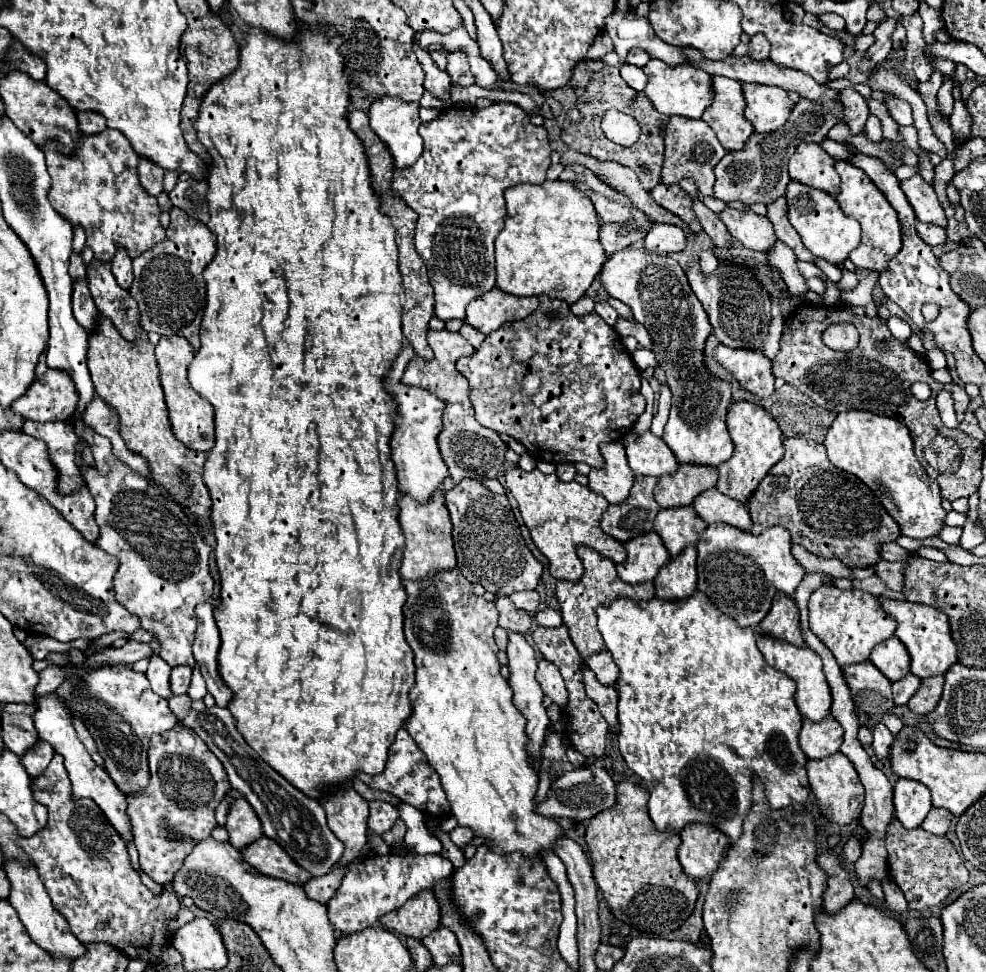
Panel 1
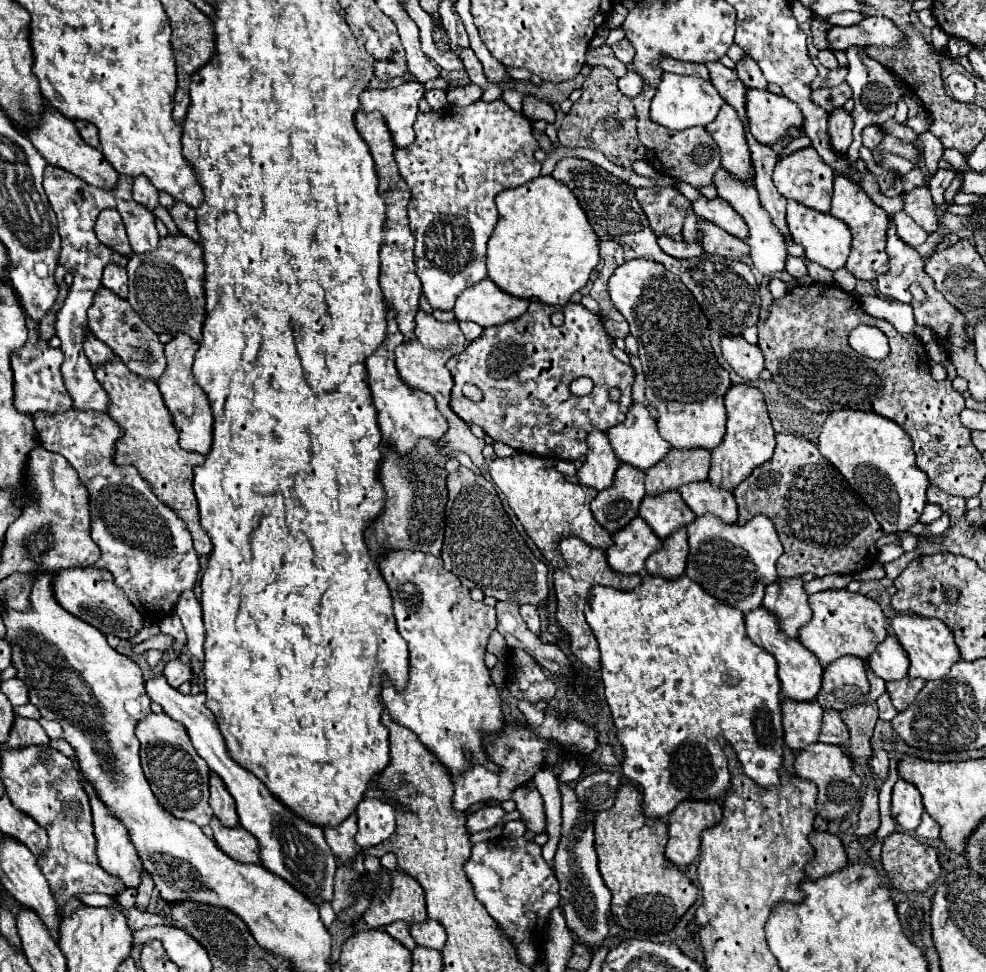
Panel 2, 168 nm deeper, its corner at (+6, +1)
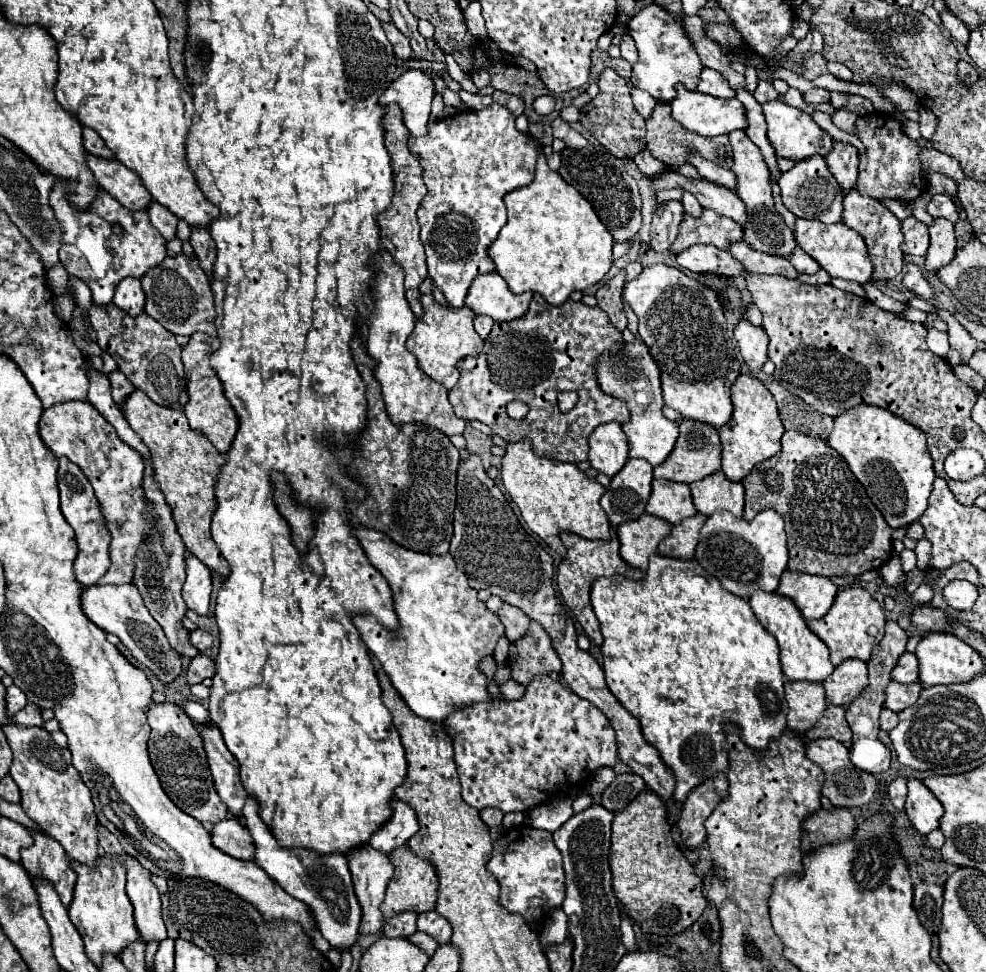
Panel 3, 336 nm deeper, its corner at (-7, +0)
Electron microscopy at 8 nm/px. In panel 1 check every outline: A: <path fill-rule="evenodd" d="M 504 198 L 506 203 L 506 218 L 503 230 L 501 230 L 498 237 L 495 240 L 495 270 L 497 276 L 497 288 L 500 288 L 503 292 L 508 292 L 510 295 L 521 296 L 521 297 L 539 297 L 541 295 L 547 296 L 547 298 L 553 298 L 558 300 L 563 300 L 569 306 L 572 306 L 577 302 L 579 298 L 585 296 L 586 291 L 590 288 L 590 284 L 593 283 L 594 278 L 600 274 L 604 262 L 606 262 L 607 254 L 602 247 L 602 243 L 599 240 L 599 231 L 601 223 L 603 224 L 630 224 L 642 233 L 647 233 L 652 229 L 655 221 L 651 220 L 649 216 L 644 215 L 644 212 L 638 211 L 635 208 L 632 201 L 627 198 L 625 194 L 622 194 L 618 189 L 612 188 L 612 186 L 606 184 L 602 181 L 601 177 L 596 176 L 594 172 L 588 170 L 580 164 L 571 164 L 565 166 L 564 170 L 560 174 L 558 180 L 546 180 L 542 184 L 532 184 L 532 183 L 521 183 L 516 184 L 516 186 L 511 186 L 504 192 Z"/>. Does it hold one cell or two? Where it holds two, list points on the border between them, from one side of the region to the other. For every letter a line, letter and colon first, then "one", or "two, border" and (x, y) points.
A: two, border (558, 179), (570, 181), (587, 195), (601, 222)

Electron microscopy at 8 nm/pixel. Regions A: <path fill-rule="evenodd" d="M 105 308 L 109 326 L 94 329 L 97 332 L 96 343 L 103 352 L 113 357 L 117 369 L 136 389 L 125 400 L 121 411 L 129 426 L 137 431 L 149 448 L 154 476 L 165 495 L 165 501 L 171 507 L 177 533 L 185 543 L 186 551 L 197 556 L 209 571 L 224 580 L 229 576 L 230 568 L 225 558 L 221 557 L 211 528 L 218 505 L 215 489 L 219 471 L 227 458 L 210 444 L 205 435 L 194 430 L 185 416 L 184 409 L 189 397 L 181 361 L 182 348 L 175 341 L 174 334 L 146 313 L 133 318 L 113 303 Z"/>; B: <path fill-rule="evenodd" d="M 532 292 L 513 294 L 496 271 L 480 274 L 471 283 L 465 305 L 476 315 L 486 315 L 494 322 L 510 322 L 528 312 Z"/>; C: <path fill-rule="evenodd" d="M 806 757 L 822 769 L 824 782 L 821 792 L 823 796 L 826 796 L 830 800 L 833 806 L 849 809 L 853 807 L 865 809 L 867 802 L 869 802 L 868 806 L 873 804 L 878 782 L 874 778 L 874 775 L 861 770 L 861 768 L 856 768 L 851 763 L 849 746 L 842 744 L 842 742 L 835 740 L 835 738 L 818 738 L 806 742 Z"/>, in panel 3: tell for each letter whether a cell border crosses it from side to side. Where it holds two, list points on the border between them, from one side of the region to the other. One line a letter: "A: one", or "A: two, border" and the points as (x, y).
A: two, border (136, 390), (141, 390), (158, 405), (183, 411)
B: one
C: one

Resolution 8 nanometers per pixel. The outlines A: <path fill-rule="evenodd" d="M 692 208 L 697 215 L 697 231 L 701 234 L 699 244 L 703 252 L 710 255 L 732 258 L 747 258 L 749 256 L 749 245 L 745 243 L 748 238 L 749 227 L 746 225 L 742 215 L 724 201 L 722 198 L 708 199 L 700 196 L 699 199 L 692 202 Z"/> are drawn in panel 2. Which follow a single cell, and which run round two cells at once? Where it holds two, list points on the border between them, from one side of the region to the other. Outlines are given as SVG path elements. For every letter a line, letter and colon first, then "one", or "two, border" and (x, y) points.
A: two, border (697, 218), (710, 220), (744, 241)

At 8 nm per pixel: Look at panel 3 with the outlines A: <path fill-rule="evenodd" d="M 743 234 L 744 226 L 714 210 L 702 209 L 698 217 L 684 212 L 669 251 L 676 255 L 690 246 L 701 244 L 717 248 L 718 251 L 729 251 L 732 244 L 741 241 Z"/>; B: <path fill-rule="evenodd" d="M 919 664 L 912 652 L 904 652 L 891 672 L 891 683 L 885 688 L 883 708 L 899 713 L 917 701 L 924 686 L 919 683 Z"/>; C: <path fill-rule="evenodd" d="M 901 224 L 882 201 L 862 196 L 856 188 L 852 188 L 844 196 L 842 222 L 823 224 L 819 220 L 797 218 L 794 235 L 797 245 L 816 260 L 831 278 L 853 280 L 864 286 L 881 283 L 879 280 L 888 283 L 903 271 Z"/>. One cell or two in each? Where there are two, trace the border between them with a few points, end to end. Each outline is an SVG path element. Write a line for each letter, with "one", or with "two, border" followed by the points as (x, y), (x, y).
A: one
B: two, border (892, 679), (900, 683), (918, 681)
C: two, border (842, 221), (863, 240), (873, 267), (871, 278), (875, 282)

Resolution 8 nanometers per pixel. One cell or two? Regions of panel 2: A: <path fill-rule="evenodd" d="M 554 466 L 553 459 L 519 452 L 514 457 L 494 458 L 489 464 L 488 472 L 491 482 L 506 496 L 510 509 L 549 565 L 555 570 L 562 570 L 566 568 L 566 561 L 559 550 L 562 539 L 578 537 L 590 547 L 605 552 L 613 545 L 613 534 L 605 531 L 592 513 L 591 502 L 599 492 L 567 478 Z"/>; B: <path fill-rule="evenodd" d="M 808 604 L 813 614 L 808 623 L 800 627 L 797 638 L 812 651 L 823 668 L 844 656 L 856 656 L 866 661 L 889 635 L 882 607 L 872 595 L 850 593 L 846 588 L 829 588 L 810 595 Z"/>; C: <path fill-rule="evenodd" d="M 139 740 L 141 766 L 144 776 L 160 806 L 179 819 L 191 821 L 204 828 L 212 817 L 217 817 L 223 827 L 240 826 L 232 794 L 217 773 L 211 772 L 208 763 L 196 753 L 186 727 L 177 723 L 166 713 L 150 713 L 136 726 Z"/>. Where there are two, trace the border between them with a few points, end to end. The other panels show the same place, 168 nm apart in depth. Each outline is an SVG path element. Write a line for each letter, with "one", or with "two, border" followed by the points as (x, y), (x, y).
A: one
B: one
C: two, border (211, 772), (208, 804), (214, 815)

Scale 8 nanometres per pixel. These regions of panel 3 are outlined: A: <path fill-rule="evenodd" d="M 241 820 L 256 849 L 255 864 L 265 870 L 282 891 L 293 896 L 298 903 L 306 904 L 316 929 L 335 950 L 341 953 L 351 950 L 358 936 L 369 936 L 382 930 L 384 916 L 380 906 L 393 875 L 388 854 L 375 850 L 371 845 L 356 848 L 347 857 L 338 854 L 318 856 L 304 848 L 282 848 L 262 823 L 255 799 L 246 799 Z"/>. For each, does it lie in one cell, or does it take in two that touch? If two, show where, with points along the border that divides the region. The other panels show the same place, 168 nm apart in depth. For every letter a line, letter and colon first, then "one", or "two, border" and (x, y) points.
A: two, border (346, 857), (354, 895), (361, 913), (357, 929), (358, 935)

